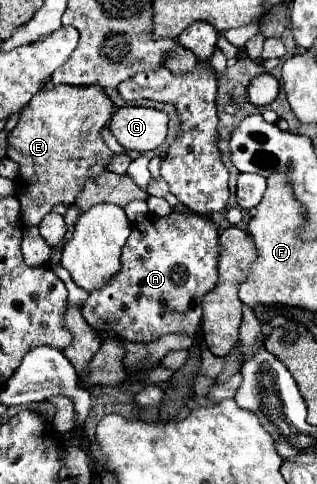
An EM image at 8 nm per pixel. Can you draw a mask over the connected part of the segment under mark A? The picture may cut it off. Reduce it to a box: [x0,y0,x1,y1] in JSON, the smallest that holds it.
[82,211,222,343]

